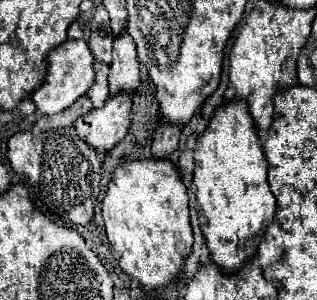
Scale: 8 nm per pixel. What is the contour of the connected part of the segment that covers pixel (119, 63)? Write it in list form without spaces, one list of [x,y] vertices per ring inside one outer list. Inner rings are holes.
[[[129,33],[119,35],[113,41],[113,63],[109,65],[109,95],[135,93],[139,87],[139,59],[135,53],[135,43]]]

